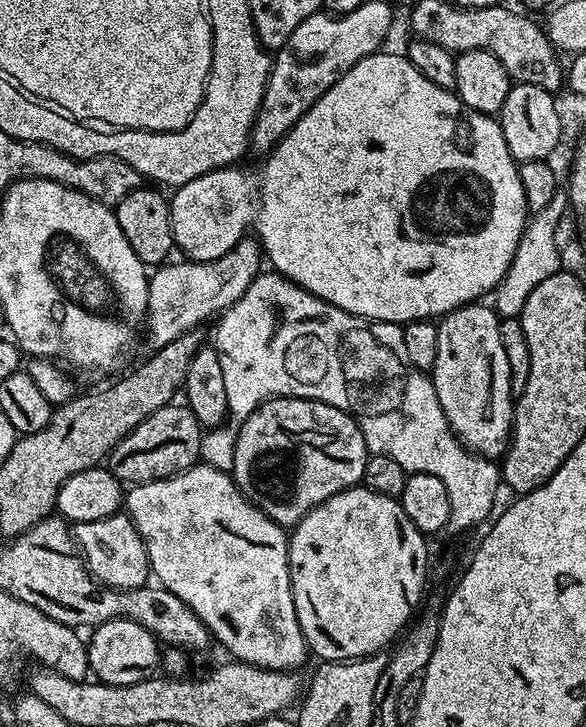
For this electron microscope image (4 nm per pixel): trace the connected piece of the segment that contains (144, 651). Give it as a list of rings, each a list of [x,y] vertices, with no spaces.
[[[107,620],[101,624],[95,625],[91,629],[92,637],[87,637],[88,645],[88,666],[91,675],[102,684],[117,684],[118,686],[126,686],[134,682],[142,682],[147,680],[161,667],[162,664],[162,645],[156,639],[154,633],[146,630],[146,626],[140,626],[138,622],[133,620]]]

